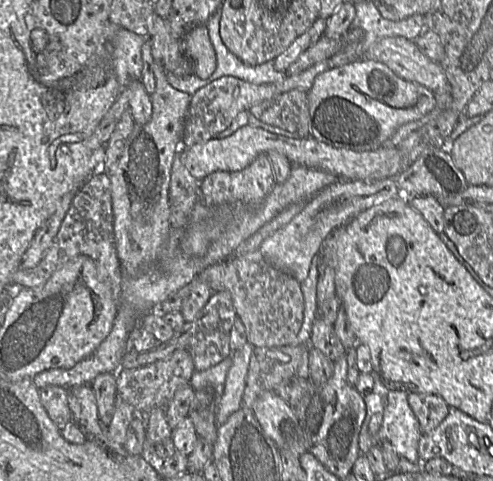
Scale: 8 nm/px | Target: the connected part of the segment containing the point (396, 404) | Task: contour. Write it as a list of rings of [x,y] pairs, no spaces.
[[[375,382],[372,392],[363,397],[366,418],[381,413],[382,422],[376,434],[378,444],[389,441],[400,457],[418,462],[418,444],[422,434],[419,423],[408,403],[408,393],[385,388]]]

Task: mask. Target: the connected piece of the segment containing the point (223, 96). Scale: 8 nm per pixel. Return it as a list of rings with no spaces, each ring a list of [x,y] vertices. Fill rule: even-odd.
[[[324,61],[300,74],[286,75],[282,82],[275,84],[251,84],[230,76],[213,81],[192,95],[185,117],[181,147],[187,149],[196,144],[216,139],[215,136],[226,130],[240,113],[247,112],[251,107],[281,93],[290,90],[302,90],[307,93],[312,88],[315,78],[328,70],[330,70],[329,64]]]

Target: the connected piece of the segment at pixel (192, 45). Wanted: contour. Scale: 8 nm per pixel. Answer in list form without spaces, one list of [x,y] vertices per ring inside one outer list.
[[[204,25],[196,26],[186,33],[182,40],[185,55],[193,62],[194,75],[210,77],[216,69],[216,53]]]

